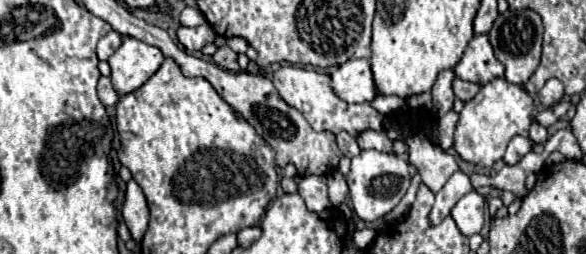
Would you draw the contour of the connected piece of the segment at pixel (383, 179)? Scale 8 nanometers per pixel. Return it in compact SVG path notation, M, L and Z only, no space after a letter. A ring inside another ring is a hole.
M361 150L359 156L351 158L351 170L347 174L349 184L349 196L353 202L355 214L365 222L375 222L389 214L399 200L405 196L411 182L409 166L403 158L397 158L395 154L383 154L377 150Z

